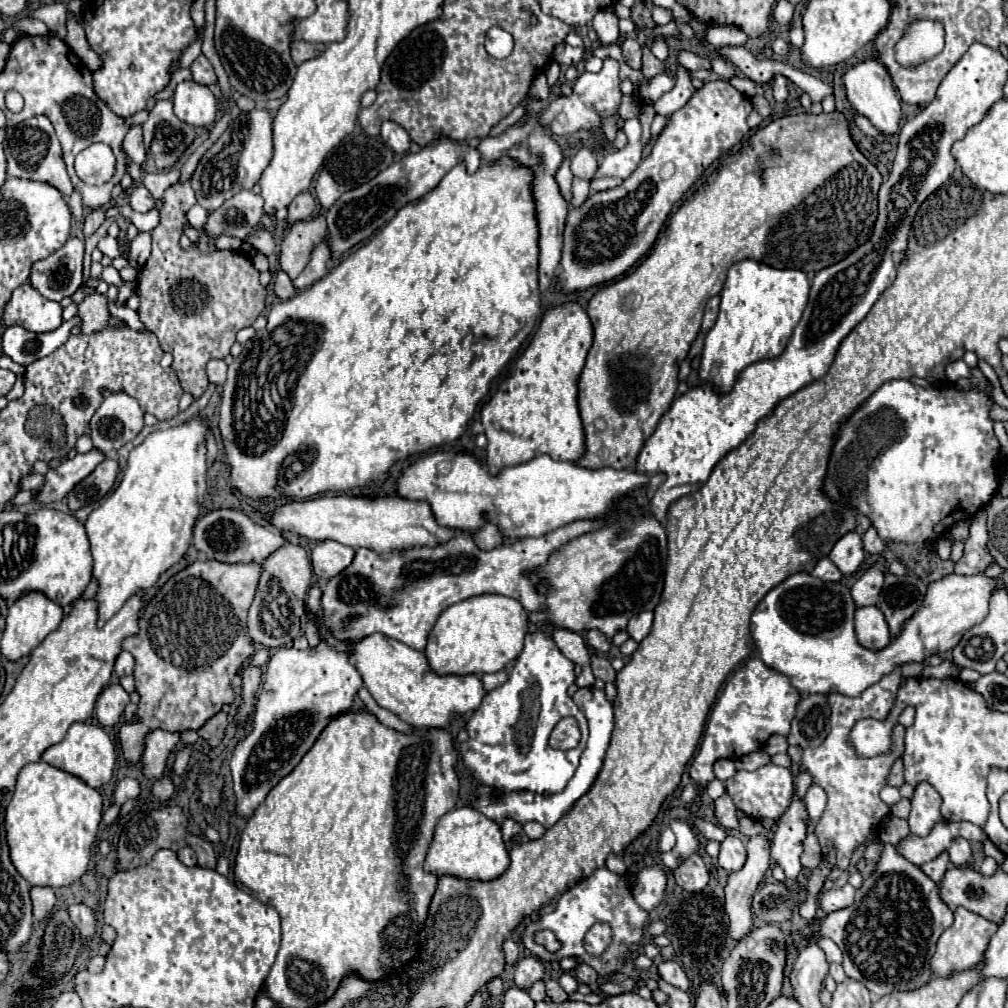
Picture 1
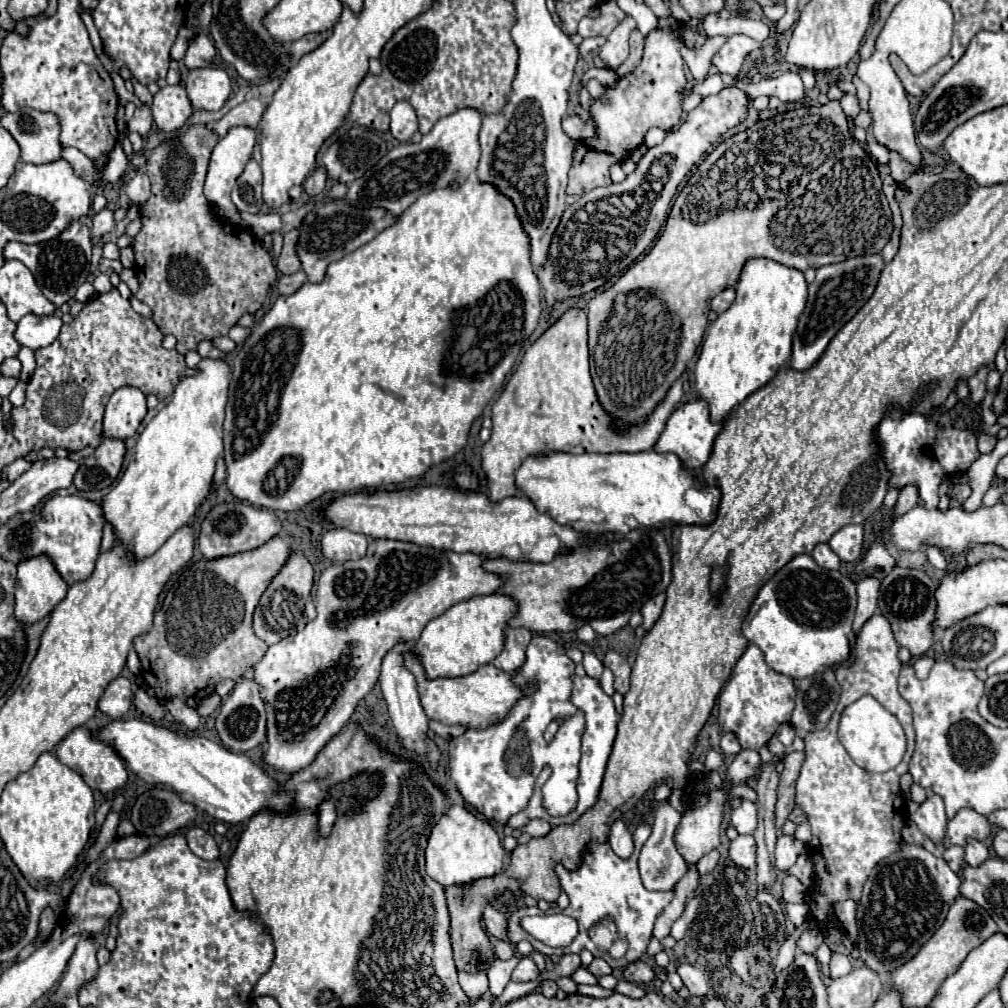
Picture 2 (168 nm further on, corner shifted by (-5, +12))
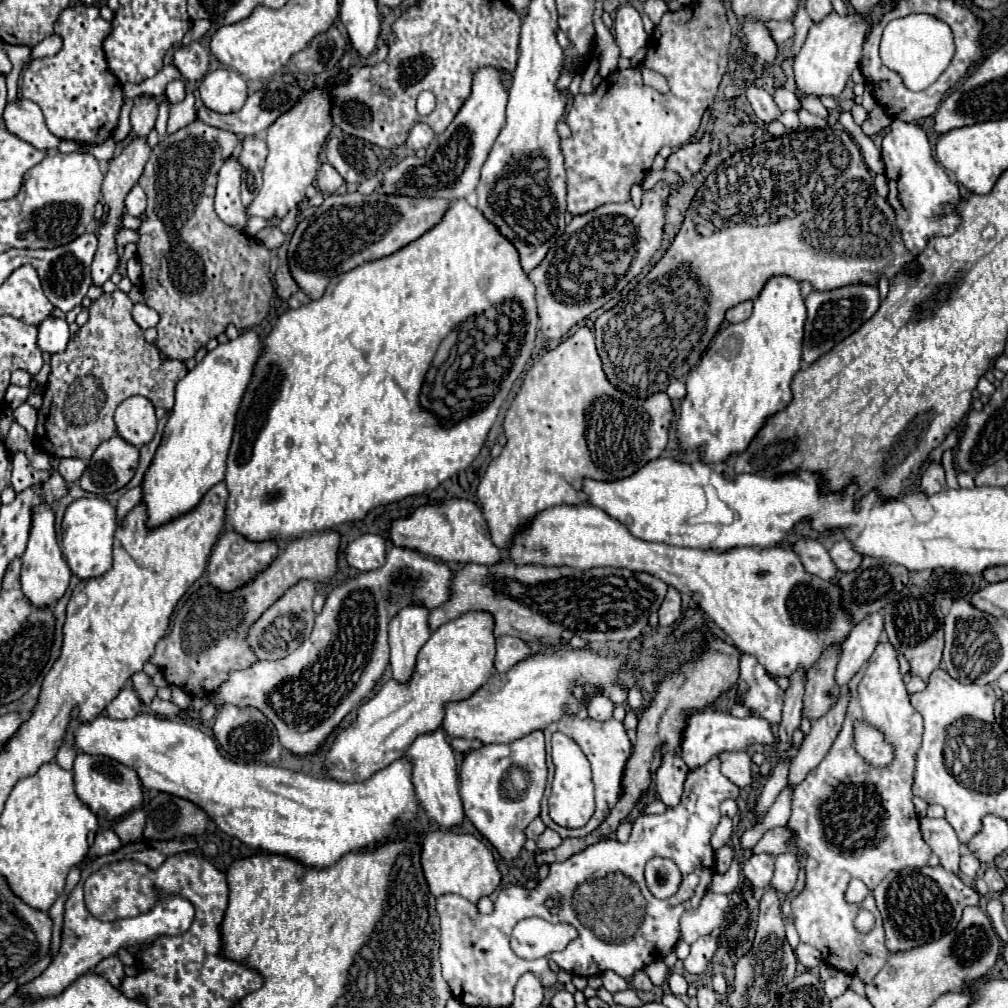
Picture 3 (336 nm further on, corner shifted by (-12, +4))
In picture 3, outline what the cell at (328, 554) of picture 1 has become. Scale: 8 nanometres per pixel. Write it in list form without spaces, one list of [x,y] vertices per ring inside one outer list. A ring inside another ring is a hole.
[[[362,535],[354,539],[346,549],[346,561],[358,571],[374,571],[384,565],[386,539],[380,535]]]

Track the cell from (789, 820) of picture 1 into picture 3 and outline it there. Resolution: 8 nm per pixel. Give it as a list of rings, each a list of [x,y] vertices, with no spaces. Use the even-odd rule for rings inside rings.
[[[782,853],[776,857],[776,871],[774,871],[774,879],[772,879],[772,889],[776,889],[778,893],[788,893],[796,879],[798,879],[798,861],[794,855],[790,853]]]

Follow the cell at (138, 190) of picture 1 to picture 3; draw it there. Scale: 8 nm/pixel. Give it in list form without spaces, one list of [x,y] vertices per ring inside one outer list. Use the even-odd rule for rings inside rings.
[[[134,185],[132,191],[126,195],[124,207],[134,217],[140,217],[144,213],[144,209],[146,209],[146,193],[144,193],[144,189],[140,185]]]

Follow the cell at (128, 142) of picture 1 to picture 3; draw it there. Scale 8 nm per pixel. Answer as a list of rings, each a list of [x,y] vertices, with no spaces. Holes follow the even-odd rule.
[[[142,95],[134,99],[134,107],[130,113],[130,123],[132,123],[132,131],[138,137],[146,137],[156,123],[156,115],[158,115],[158,103],[154,97],[150,95]]]

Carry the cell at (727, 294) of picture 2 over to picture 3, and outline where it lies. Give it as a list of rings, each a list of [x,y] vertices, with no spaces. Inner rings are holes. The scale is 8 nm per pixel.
[[[744,301],[732,309],[726,311],[726,321],[728,323],[740,323],[740,321],[746,321],[752,313],[752,301]]]

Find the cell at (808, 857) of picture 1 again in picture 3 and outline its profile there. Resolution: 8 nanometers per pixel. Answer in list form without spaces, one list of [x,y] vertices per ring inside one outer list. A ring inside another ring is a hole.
[[[770,829],[758,845],[752,849],[752,853],[770,853],[770,855],[780,855],[786,851],[786,841],[788,841],[788,831],[786,829]]]

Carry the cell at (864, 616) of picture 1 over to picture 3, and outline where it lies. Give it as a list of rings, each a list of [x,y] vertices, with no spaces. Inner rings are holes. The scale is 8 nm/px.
[[[878,643],[876,651],[872,657],[866,661],[862,667],[862,681],[850,683],[850,705],[848,713],[842,725],[842,731],[834,739],[830,751],[822,759],[822,763],[812,769],[806,779],[794,787],[794,797],[792,797],[792,815],[786,823],[786,829],[790,831],[788,843],[788,853],[798,857],[800,869],[804,871],[806,885],[804,891],[792,899],[792,917],[794,917],[794,927],[800,935],[802,943],[808,943],[816,947],[822,953],[822,959],[832,965],[834,969],[848,973],[850,977],[858,977],[862,983],[870,983],[878,971],[884,967],[886,959],[890,957],[890,951],[884,943],[884,927],[882,927],[882,917],[880,911],[876,909],[874,897],[868,895],[862,903],[848,903],[846,901],[846,889],[850,879],[862,879],[868,889],[874,889],[886,873],[896,871],[896,869],[906,869],[906,867],[924,867],[930,859],[932,849],[928,843],[922,839],[920,833],[920,823],[912,805],[912,775],[914,775],[914,755],[920,747],[920,737],[922,737],[922,717],[916,713],[916,709],[910,705],[908,691],[902,681],[902,673],[898,669],[898,659],[896,659],[896,649],[892,649],[890,643]],[[864,721],[884,733],[884,739],[894,747],[894,759],[886,767],[874,767],[870,765],[858,751],[854,749],[854,723]],[[798,851],[804,851],[804,857],[798,855]],[[858,909],[868,909],[876,917],[876,927],[868,935],[858,935],[854,929],[854,917]]]

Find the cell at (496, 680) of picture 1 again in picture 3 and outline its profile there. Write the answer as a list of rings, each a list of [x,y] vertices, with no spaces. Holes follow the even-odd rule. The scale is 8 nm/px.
[[[502,635],[496,637],[496,659],[494,659],[494,667],[496,671],[504,671],[510,669],[512,665],[516,665],[516,661],[522,661],[524,657],[528,657],[530,647],[518,639],[518,637],[510,637],[510,635]]]

